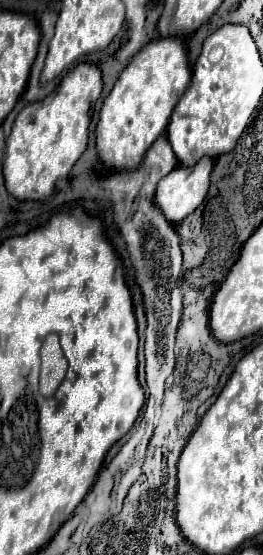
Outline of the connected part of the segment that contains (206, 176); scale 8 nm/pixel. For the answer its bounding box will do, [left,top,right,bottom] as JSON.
[154,158,212,224]

